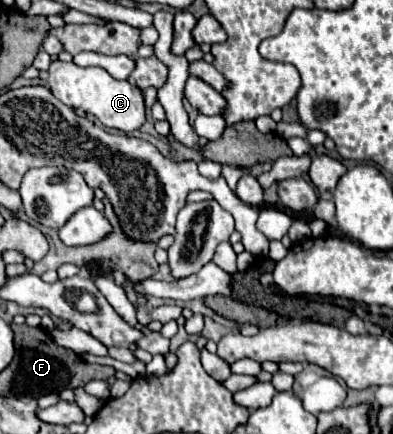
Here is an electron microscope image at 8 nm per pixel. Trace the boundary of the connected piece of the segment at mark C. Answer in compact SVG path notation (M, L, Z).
M52 61L48 73L50 73L48 89L68 107L92 113L106 127L120 129L124 133L136 131L144 125L146 107L144 107L142 89L138 85L132 85L128 81L116 81L110 77L108 71L100 67L78 67L74 63L64 63L64 61Z

